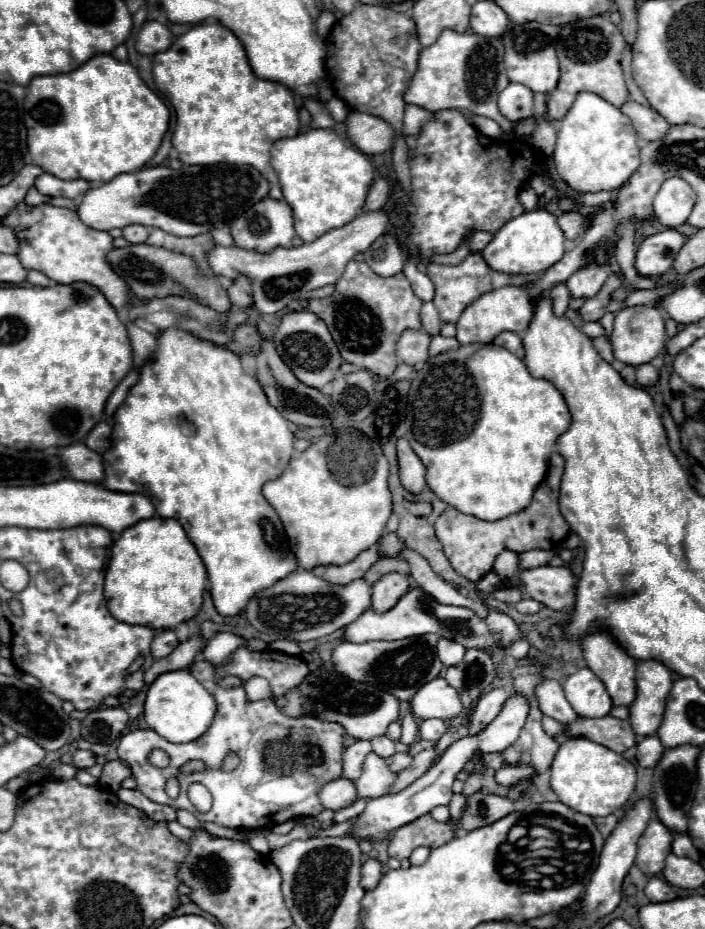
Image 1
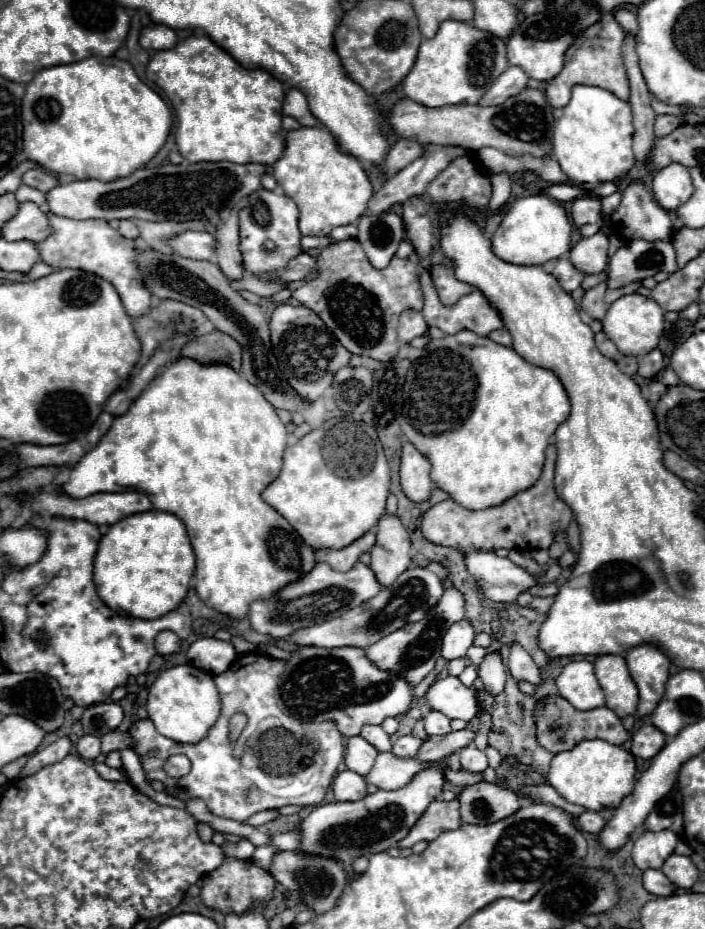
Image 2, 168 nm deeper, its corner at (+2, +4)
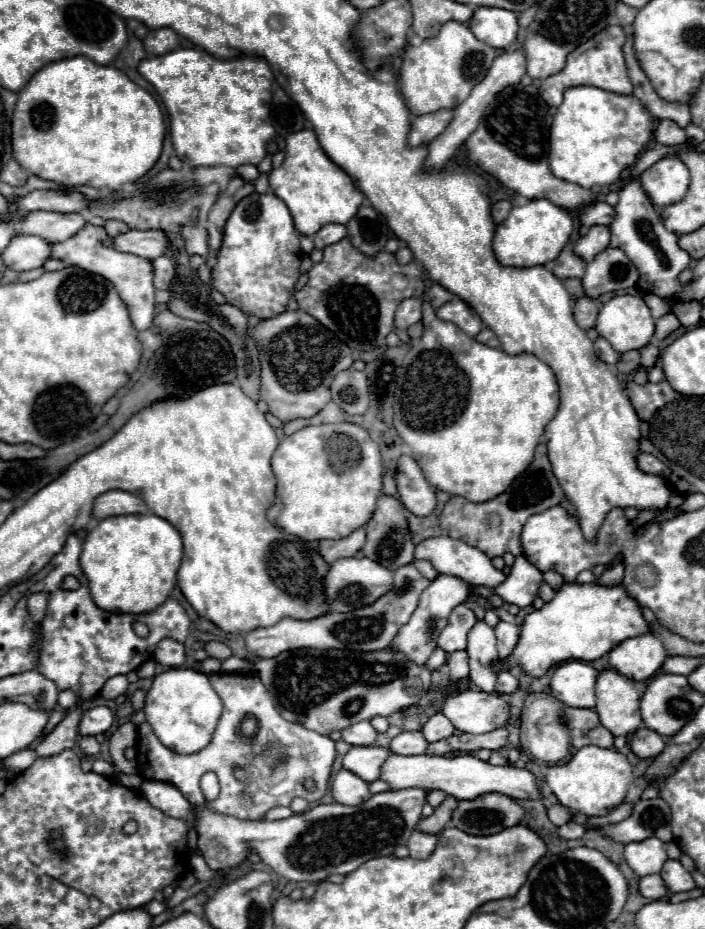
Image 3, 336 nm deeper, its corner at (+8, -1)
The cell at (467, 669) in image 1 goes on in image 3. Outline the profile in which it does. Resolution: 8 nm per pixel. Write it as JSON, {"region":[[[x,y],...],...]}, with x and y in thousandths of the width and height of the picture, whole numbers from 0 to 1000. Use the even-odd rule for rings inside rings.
{"region":[[[641,702],[633,710],[635,717],[635,730],[641,734],[658,734],[664,732],[664,704],[655,702]]]}

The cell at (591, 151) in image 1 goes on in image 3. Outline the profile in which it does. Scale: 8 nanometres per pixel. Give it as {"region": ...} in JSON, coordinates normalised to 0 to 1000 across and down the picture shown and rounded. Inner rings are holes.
{"region":[[[840,93],[806,95],[806,99],[800,99],[800,110],[786,123],[786,131],[780,138],[780,166],[777,166],[780,181],[791,192],[814,196],[826,202],[865,200],[868,196],[877,194],[882,183],[888,183],[905,172],[913,155],[925,146],[925,140],[928,140],[925,125],[899,103],[874,103],[868,99],[857,99]]]}

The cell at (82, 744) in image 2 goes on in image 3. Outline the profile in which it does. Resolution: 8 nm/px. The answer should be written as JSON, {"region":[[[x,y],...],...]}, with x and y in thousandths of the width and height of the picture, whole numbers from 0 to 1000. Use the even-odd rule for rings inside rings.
{"region":[[[116,792],[111,803],[113,803],[113,809],[119,814],[136,814],[139,807],[142,807],[142,801],[139,801],[139,797],[133,792]]]}

